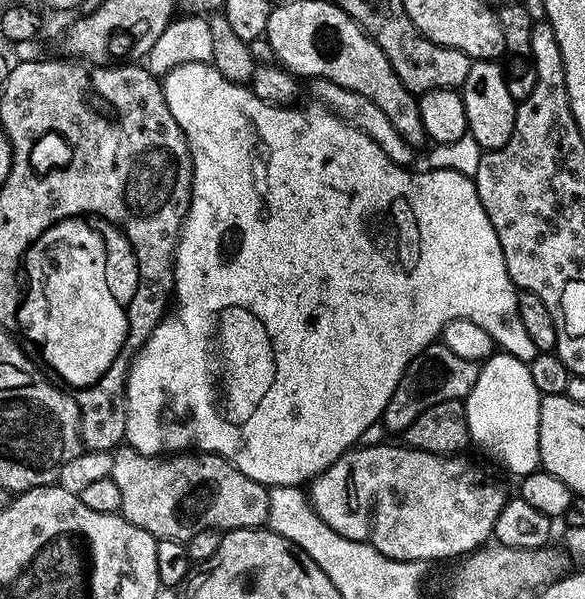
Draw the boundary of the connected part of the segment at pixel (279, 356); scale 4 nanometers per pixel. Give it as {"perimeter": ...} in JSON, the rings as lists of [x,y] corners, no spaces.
{"perimeter":[[[185,61],[181,65],[170,68],[161,79],[164,100],[172,112],[172,116],[180,124],[181,130],[185,134],[186,142],[189,145],[190,158],[193,161],[193,188],[191,190],[189,211],[182,223],[182,230],[178,238],[178,248],[176,251],[176,281],[175,299],[178,308],[172,314],[163,317],[158,323],[158,327],[150,333],[148,340],[133,355],[134,363],[130,366],[130,375],[124,378],[125,385],[125,412],[126,412],[126,434],[125,441],[136,452],[141,454],[157,454],[159,456],[170,456],[175,452],[186,452],[193,448],[198,452],[207,454],[218,454],[222,458],[227,458],[231,464],[244,476],[262,483],[263,486],[271,488],[273,486],[297,486],[309,483],[311,478],[315,478],[320,471],[326,470],[336,461],[345,450],[351,449],[359,441],[358,438],[373,422],[377,423],[382,417],[384,408],[388,403],[394,401],[394,394],[400,389],[398,382],[402,378],[402,373],[406,370],[406,365],[417,356],[421,350],[429,348],[433,342],[439,341],[444,324],[448,320],[457,318],[467,318],[475,324],[480,324],[490,336],[492,336],[499,351],[516,356],[516,360],[527,364],[533,363],[534,357],[539,357],[540,352],[536,344],[532,344],[532,339],[528,336],[528,331],[524,328],[524,320],[520,320],[520,308],[518,307],[519,291],[516,289],[514,281],[508,276],[508,268],[504,264],[504,252],[500,248],[500,240],[496,236],[496,228],[492,228],[492,220],[484,212],[480,204],[478,187],[474,185],[473,177],[466,177],[458,171],[426,168],[423,174],[410,175],[407,167],[398,166],[385,155],[380,147],[362,130],[343,122],[334,114],[330,113],[325,106],[313,104],[306,111],[296,110],[287,106],[267,105],[258,96],[253,94],[251,87],[239,82],[232,82],[224,77],[213,64],[205,61]]]}

